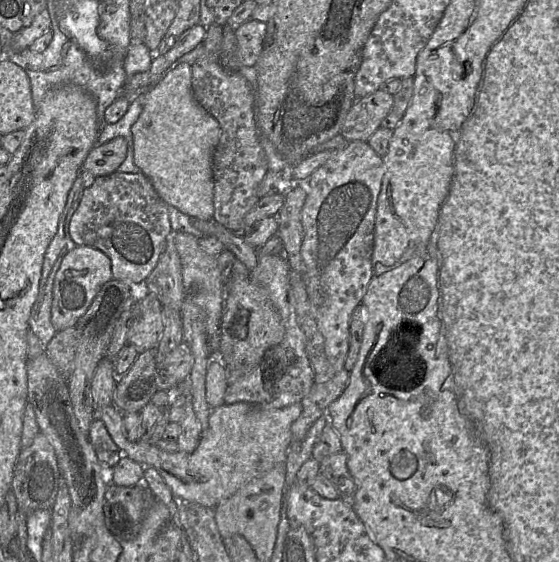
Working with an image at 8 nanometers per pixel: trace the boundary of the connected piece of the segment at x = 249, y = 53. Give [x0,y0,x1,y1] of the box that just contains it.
[235,19,267,65]

